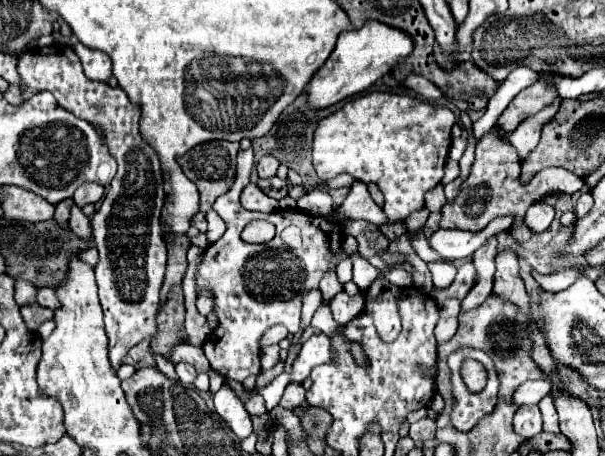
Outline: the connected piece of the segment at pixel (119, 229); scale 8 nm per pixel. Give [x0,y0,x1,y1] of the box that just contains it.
[19,44,167,372]

